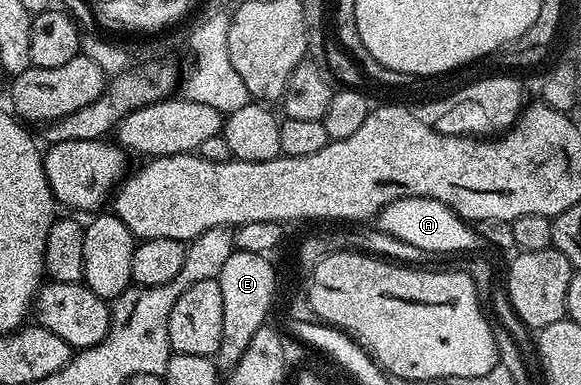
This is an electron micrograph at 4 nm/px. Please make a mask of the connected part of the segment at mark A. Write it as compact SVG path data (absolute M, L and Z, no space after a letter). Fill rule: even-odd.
M409 197L394 201L377 215L377 227L403 243L412 244L421 251L429 251L433 256L469 254L478 250L481 239L474 227L452 212L447 206L432 198Z

